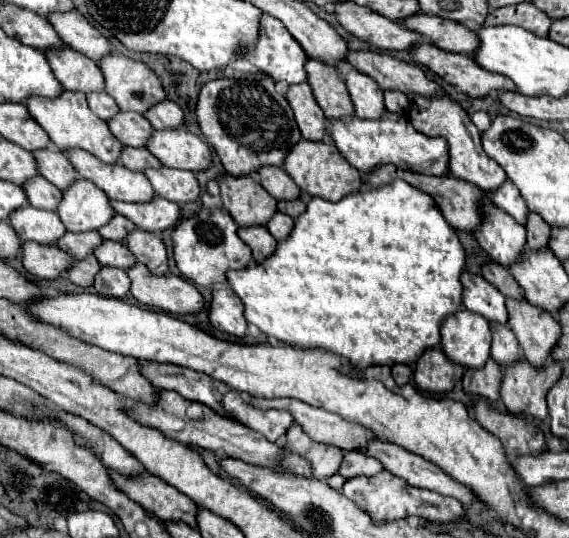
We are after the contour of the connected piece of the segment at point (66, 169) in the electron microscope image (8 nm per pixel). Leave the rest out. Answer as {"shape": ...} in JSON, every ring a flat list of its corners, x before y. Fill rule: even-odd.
{"shape":[[37,150,37,168,43,178,47,178,51,184,55,184,59,190,65,190,71,182,75,182,79,176,75,174,71,162,63,152,59,150]]}

